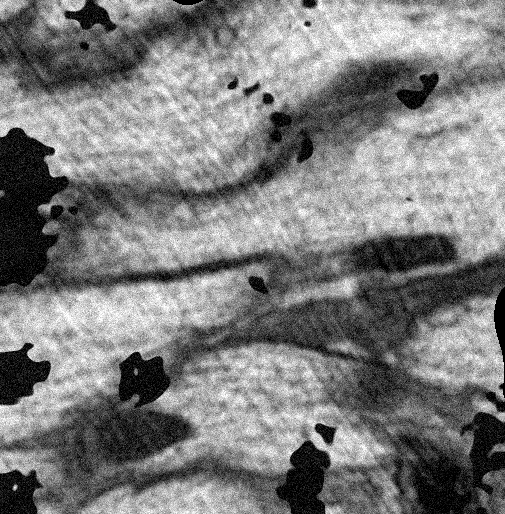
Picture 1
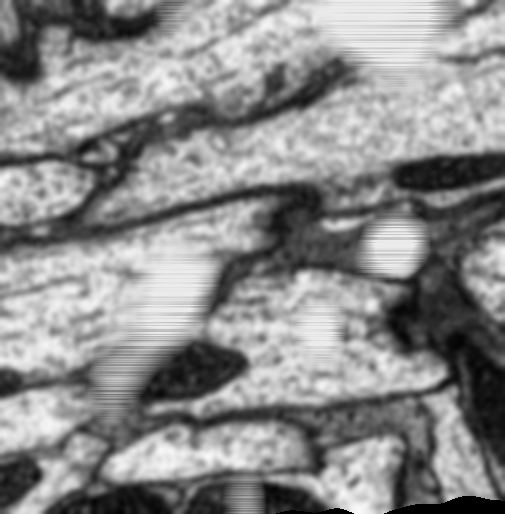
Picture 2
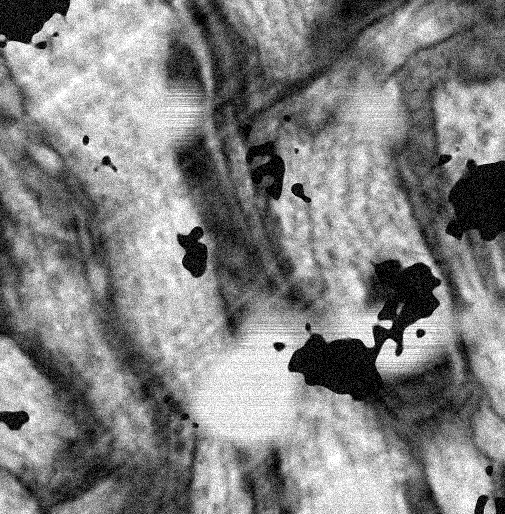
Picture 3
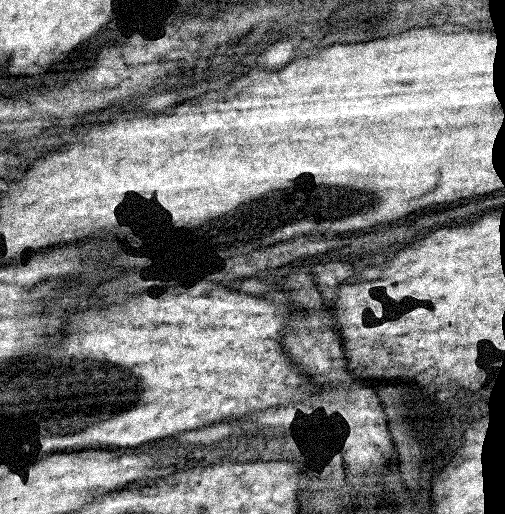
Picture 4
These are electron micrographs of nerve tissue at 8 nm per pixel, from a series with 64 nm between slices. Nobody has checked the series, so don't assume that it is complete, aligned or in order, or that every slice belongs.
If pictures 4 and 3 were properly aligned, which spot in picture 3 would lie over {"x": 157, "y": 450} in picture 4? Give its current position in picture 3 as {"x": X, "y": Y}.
{"x": 443, "y": 250}

